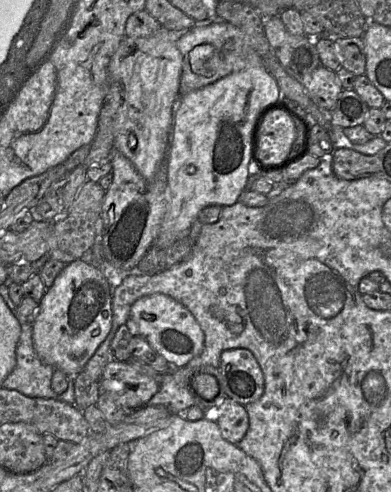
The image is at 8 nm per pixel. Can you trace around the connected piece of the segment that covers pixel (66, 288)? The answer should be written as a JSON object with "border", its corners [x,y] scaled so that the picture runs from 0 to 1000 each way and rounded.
{"border":[[[199,526],[169,539],[97,616],[82,657],[90,713],[115,738],[164,756],[174,776],[210,756],[286,667],[292,585],[253,545]]]}

